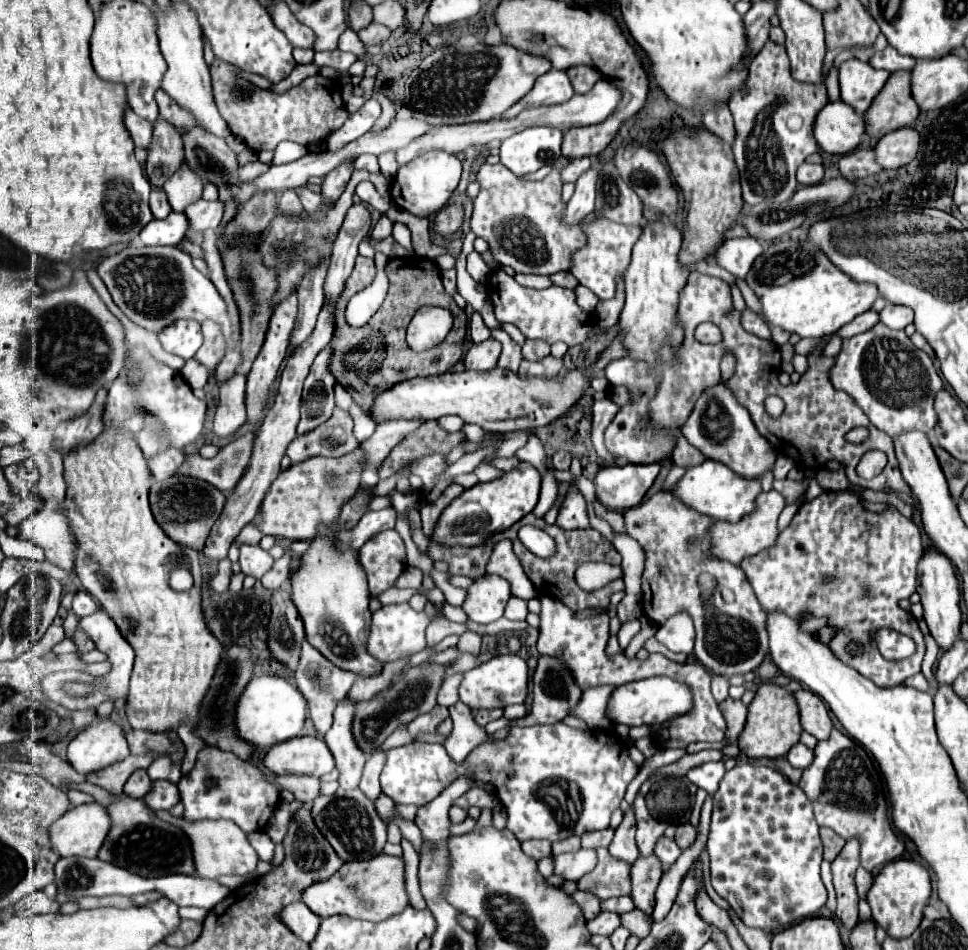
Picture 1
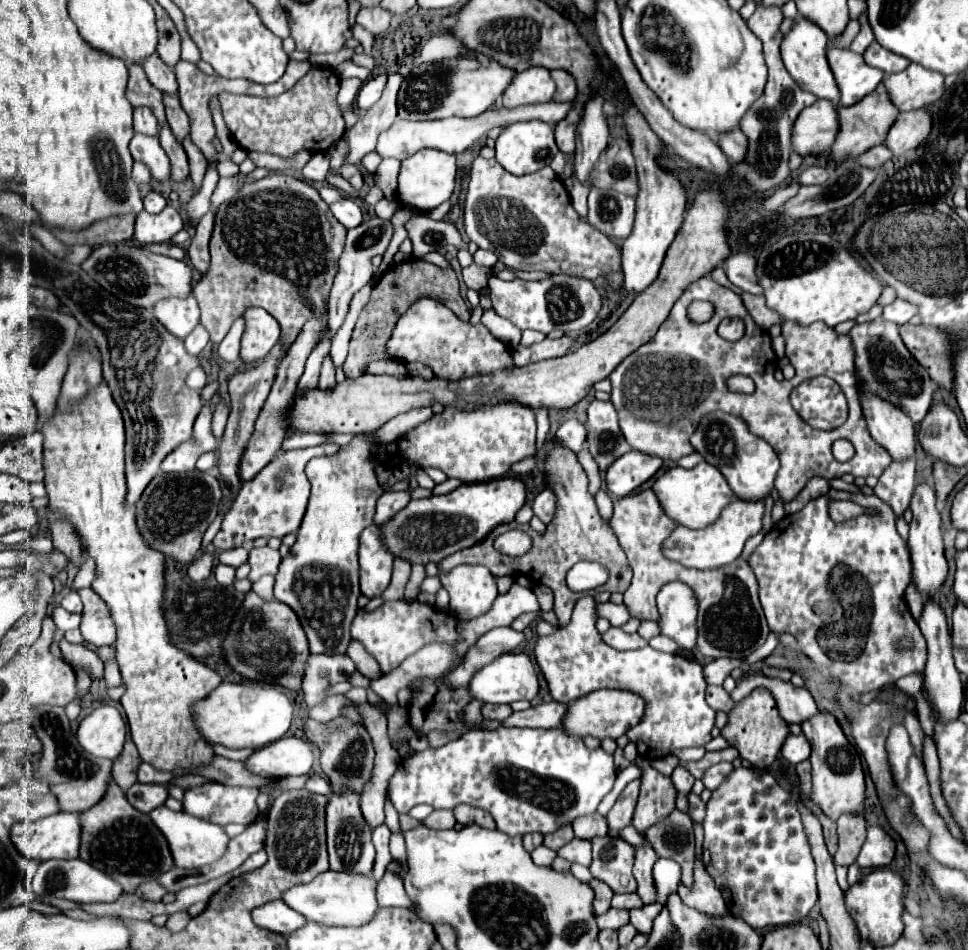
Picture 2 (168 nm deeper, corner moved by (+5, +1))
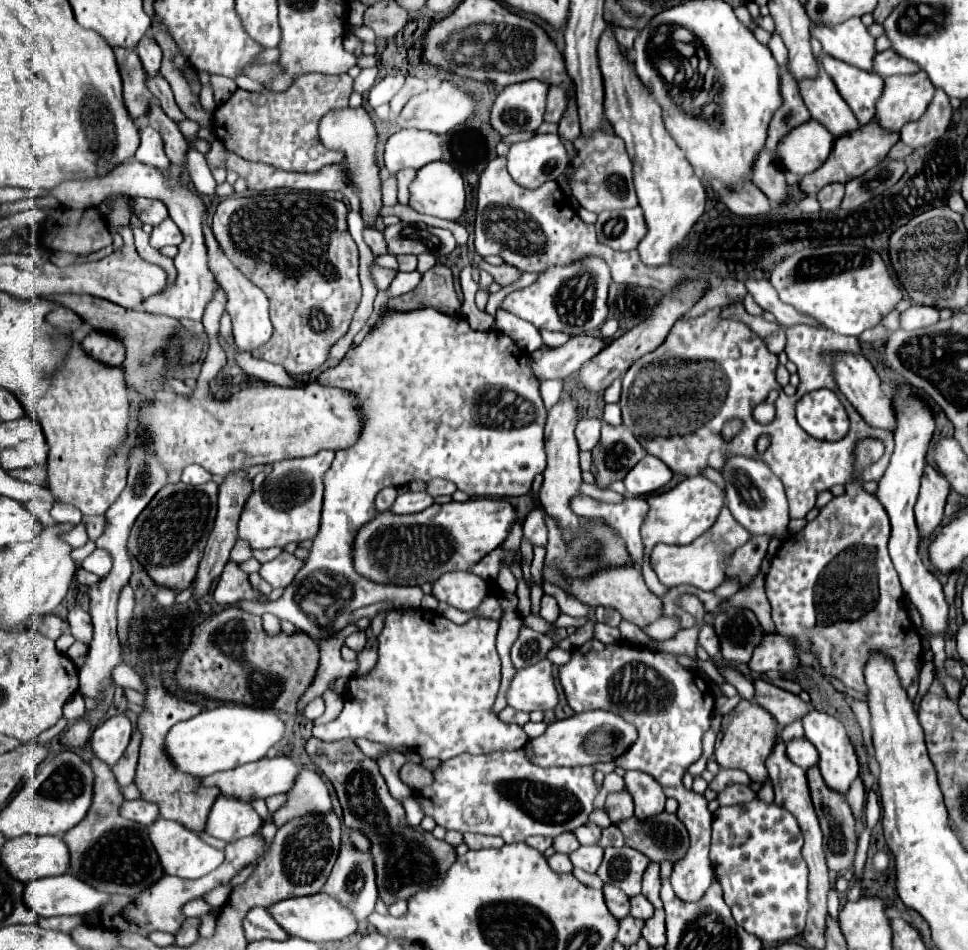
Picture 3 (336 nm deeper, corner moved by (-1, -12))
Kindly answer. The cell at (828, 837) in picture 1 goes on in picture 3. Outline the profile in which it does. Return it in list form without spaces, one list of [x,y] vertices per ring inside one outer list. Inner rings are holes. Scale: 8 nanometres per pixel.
[[[812,766],[806,774],[808,774],[810,794],[812,794],[812,804],[816,808],[816,814],[818,814],[822,832],[824,832],[824,854],[826,854],[828,868],[834,872],[850,870],[850,866],[854,864],[856,846],[858,846],[858,834],[856,834],[856,822],[854,822],[852,810],[850,810],[846,798],[842,798],[842,794],[834,794],[834,790],[830,790],[826,786],[826,782],[822,782],[822,774],[820,774],[818,766]]]

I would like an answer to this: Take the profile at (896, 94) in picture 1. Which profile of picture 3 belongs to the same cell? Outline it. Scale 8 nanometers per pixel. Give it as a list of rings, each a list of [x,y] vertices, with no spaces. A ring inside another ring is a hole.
[[[874,120],[866,126],[862,126],[860,130],[856,130],[854,134],[844,134],[840,136],[836,142],[834,142],[834,148],[830,152],[830,158],[816,170],[816,172],[810,172],[806,176],[800,178],[800,190],[808,196],[814,196],[818,194],[818,190],[822,190],[822,186],[826,184],[832,184],[832,182],[842,182],[846,184],[848,180],[852,178],[858,178],[862,176],[866,170],[878,166],[878,162],[882,162],[888,154],[888,150],[896,144],[900,136],[898,134],[892,134],[892,132],[886,132],[882,130]]]

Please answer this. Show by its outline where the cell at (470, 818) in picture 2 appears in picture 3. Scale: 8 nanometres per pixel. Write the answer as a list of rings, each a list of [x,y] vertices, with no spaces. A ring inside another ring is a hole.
[[[464,834],[464,844],[470,850],[480,850],[480,848],[500,848],[504,844],[502,838],[496,836],[482,836],[482,834]]]

